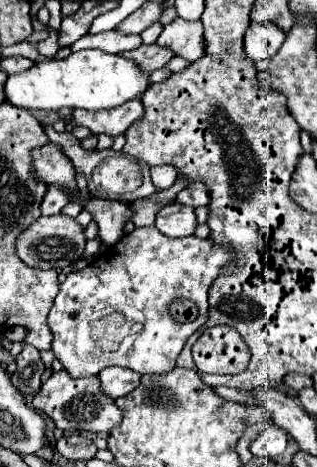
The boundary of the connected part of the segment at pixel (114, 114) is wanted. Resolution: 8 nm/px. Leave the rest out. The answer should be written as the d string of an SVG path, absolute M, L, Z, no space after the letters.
M135 97L133 101L127 101L117 109L109 109L101 113L93 113L87 109L73 109L73 115L69 121L73 125L87 127L95 135L105 133L109 137L117 137L125 133L141 117L143 117L143 103L141 103L141 97Z

